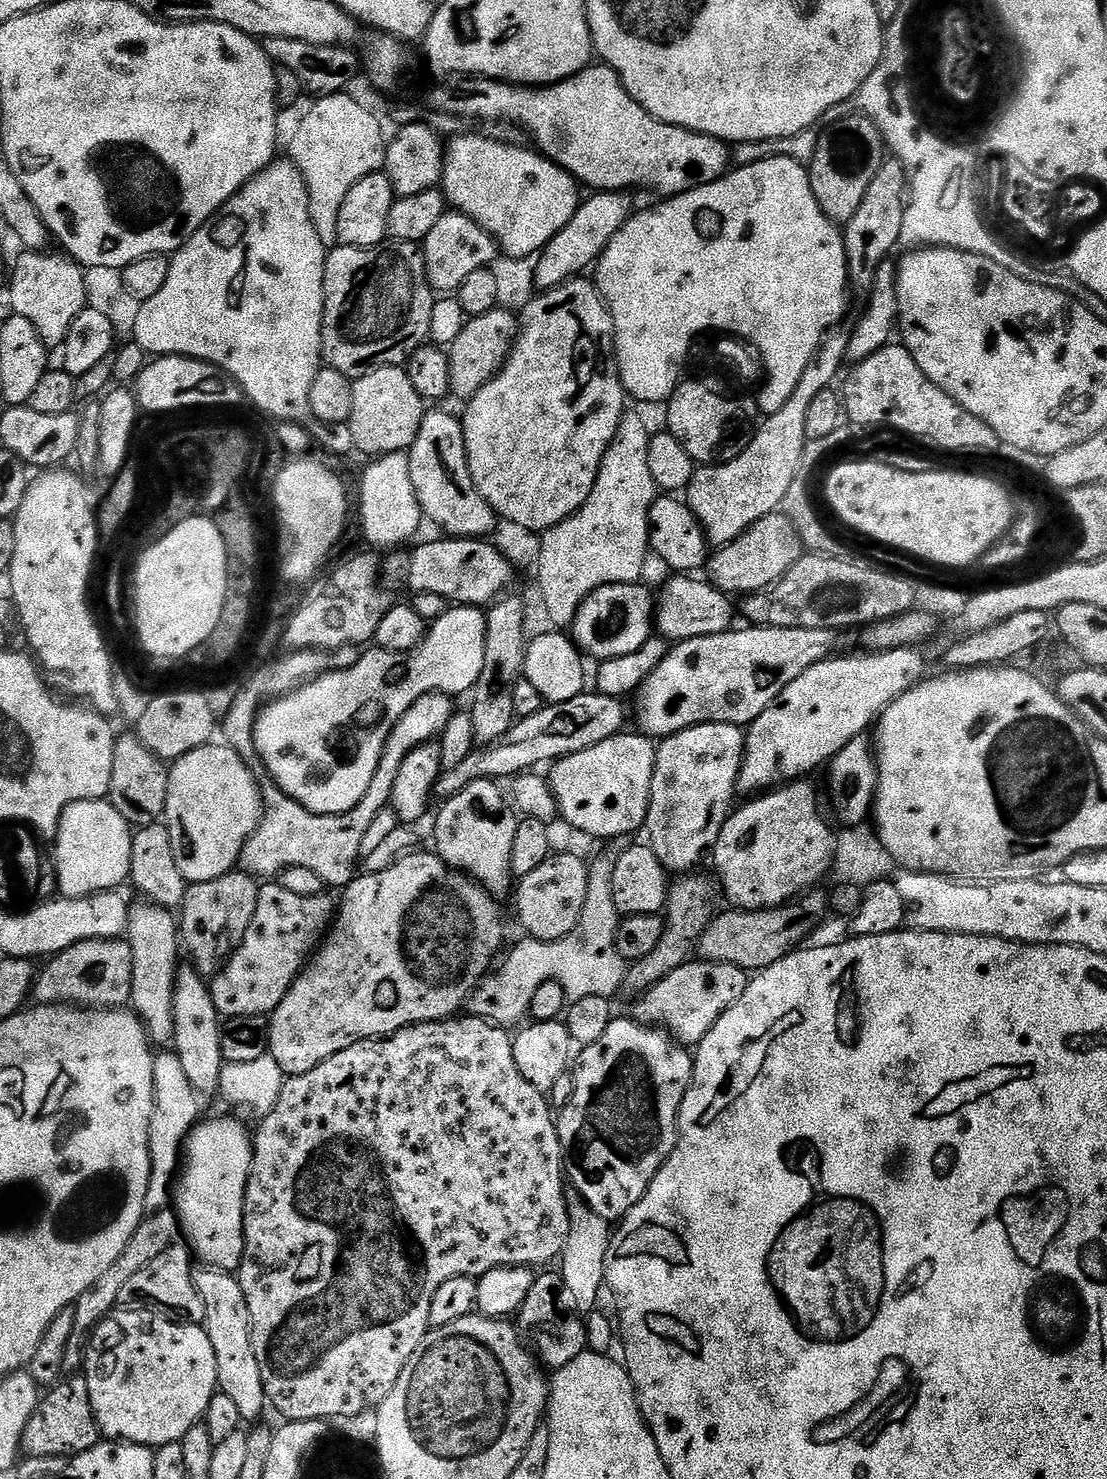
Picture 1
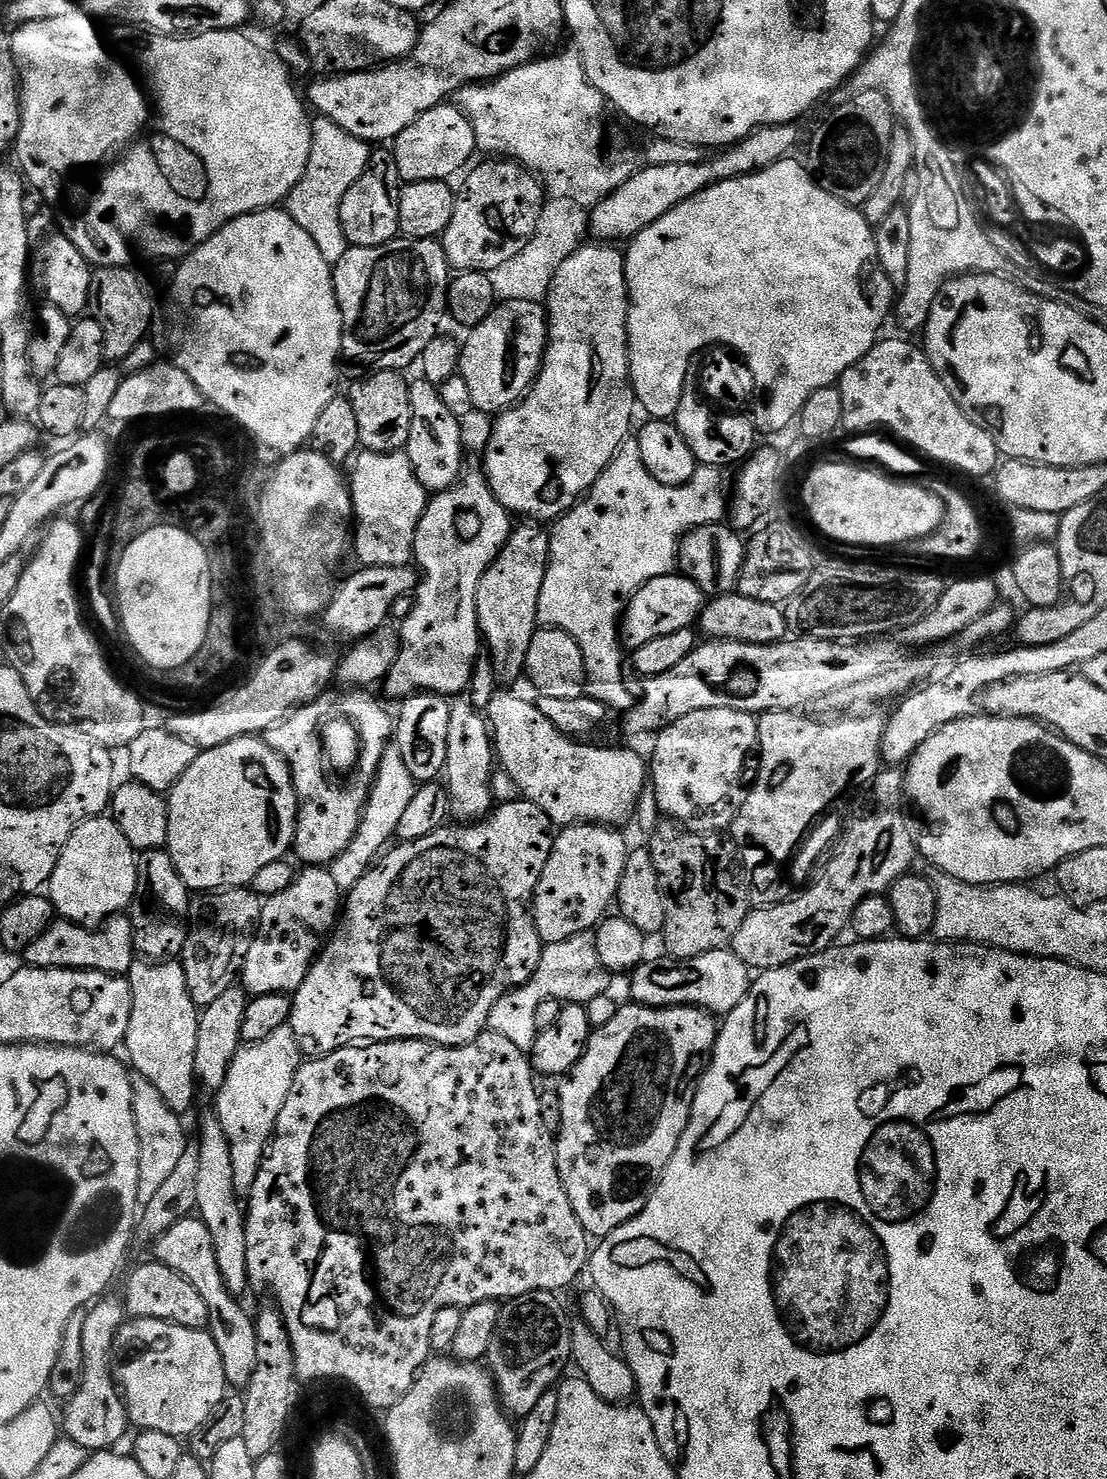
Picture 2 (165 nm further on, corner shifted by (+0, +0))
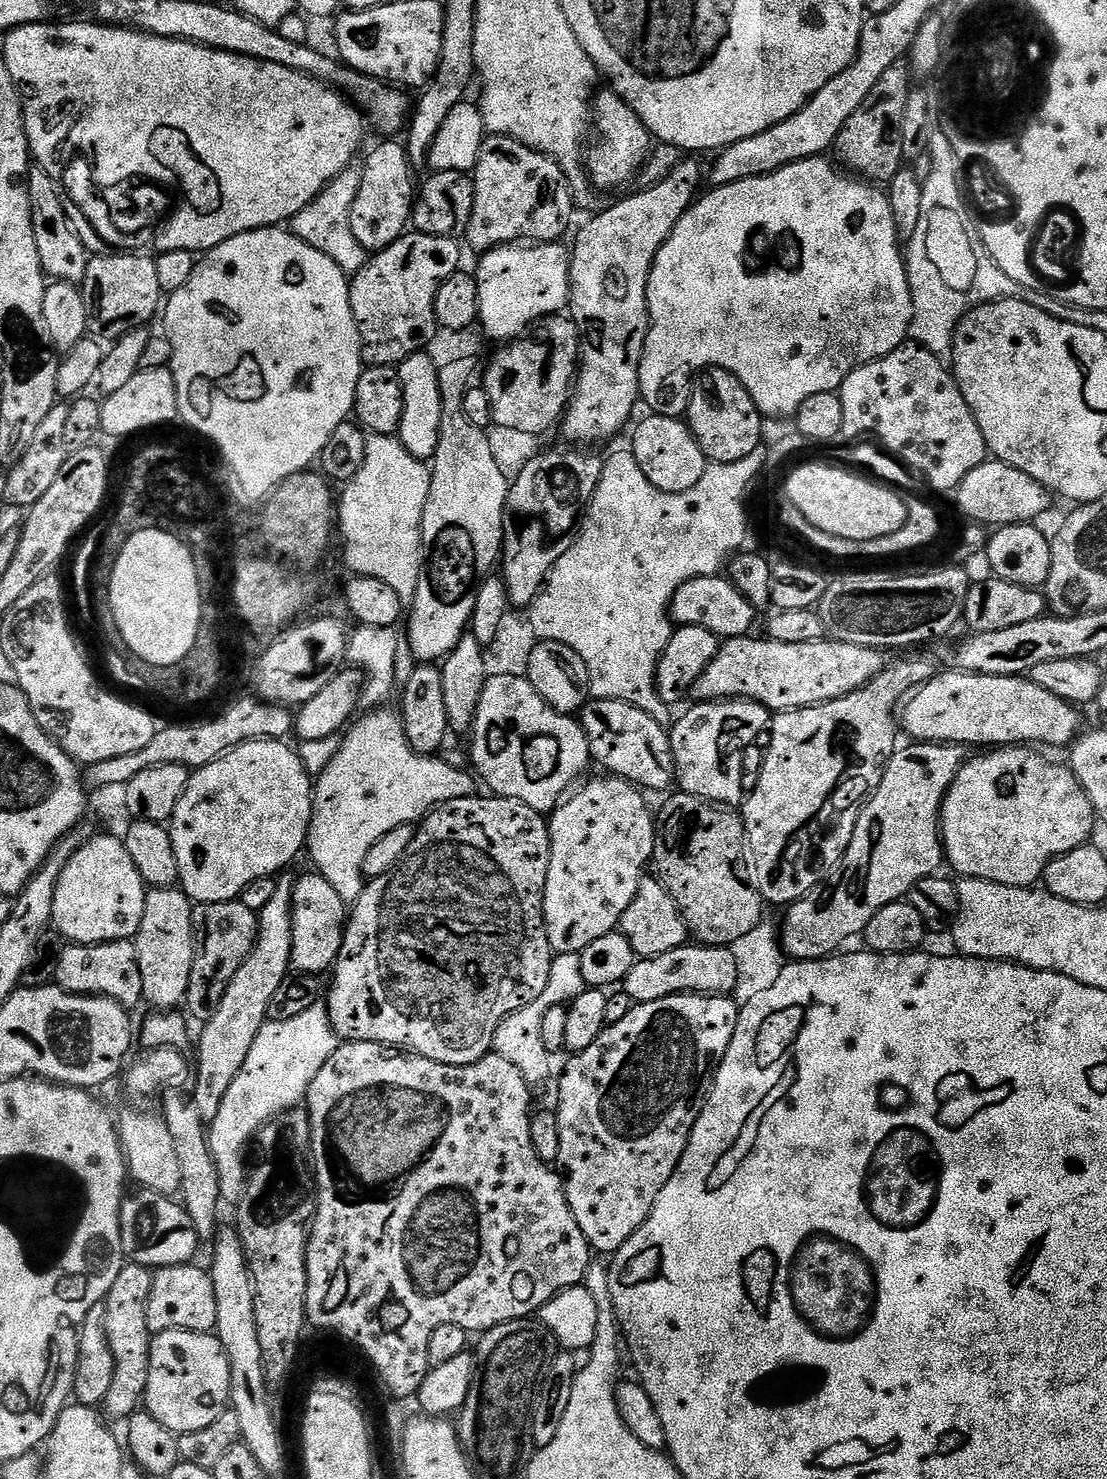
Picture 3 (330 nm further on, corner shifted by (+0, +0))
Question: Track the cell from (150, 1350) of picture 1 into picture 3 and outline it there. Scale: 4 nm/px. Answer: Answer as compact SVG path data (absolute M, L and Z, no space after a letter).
M190 1330L158 1332L152 1337L150 1374L146 1378L143 1407L177 1434L202 1430L226 1411L232 1395L228 1351L215 1335Z

